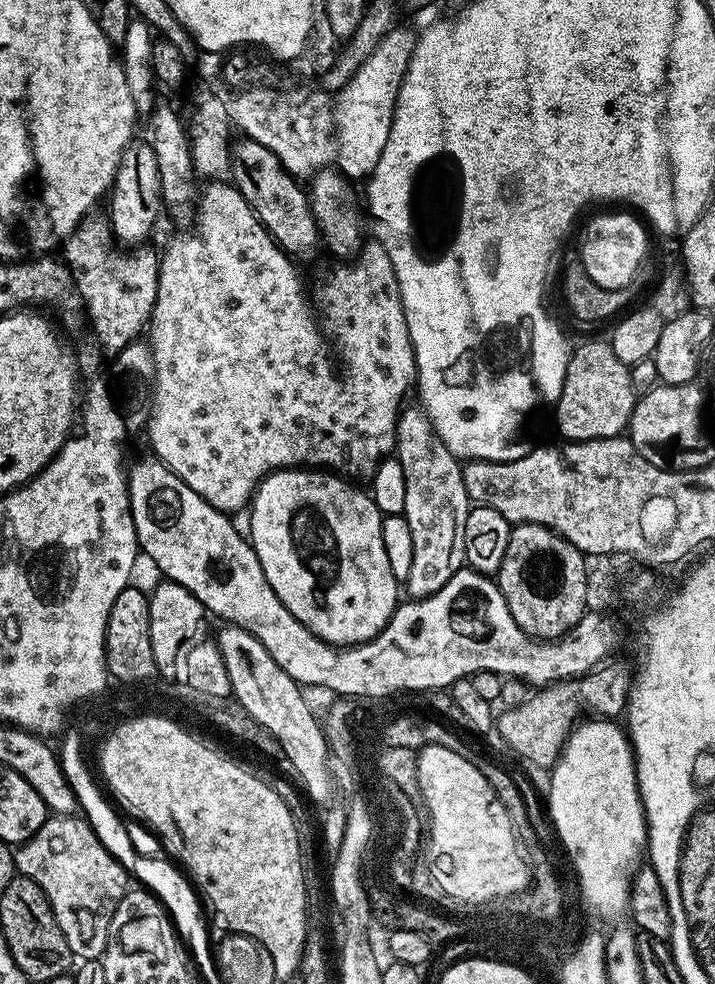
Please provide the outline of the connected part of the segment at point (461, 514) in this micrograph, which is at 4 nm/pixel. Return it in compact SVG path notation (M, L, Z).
M408 406L401 411L400 421L396 423L394 456L400 461L402 474L406 474L406 506L402 514L410 526L410 538L414 542L414 558L410 562L410 574L406 581L407 595L412 598L429 596L442 590L442 586L446 586L446 582L450 582L456 571L466 564L466 518L470 511L470 501L462 482L462 464L448 449L446 442L442 442L434 430L431 418L420 406Z

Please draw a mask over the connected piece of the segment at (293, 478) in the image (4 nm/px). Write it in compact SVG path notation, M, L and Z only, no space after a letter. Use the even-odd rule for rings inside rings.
M297 466L294 468L281 468L264 477L260 485L256 487L256 493L252 495L250 501L252 517L248 520L246 532L250 537L252 549L258 554L258 562L262 562L266 582L270 582L274 594L278 594L282 606L286 606L286 610L290 610L290 614L294 614L294 618L298 618L298 622L302 622L302 626L309 628L325 644L351 646L365 644L367 640L373 640L387 626L388 620L392 617L392 612L396 609L398 603L398 597L396 597L398 581L390 570L390 562L386 558L386 546L382 546L384 516L378 510L376 503L373 502L371 495L365 489L363 492L360 488L363 487L357 486L351 479L331 470L317 470L307 466Z

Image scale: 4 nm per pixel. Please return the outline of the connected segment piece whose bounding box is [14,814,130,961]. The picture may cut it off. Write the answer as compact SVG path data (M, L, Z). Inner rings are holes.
M76 814L49 815L47 822L15 849L14 855L17 873L42 886L73 957L100 960L110 938L114 910L130 888L124 865L102 846L87 820Z

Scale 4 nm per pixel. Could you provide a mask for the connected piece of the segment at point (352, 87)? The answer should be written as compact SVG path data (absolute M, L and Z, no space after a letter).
M399 26L389 28L380 45L368 55L366 62L362 62L359 70L346 82L344 88L339 89L335 97L335 163L339 171L353 182L363 181L371 176L374 166L378 166L378 158L382 158L386 138L390 138L390 122L398 90L410 66L417 35L417 29Z

